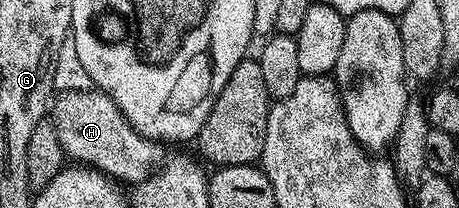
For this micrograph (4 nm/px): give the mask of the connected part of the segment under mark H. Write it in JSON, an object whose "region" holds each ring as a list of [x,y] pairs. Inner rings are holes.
{"region":[[[100,90],[88,91],[60,93],[52,101],[51,119],[55,134],[59,134],[59,146],[70,161],[95,168],[118,182],[129,186],[143,182],[165,163],[166,149],[136,132],[111,97]]]}

